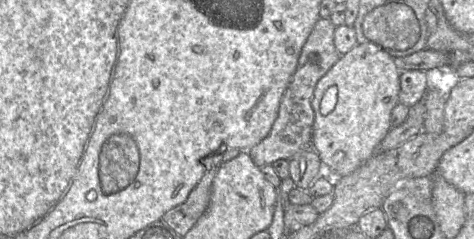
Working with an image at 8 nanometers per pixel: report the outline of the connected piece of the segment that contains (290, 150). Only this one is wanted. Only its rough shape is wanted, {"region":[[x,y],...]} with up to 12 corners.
{"region":[[319,18],[269,134],[248,150],[258,167],[312,147],[318,81],[341,57]]}

